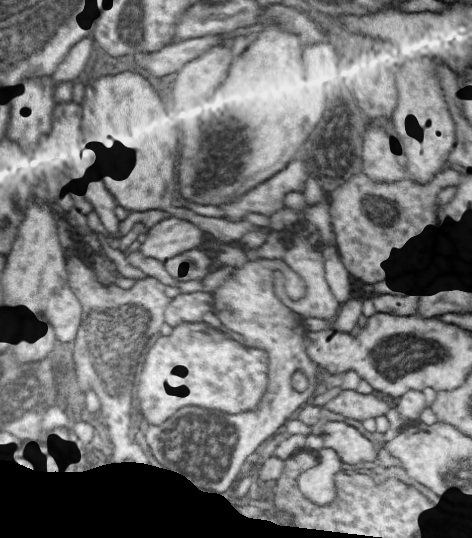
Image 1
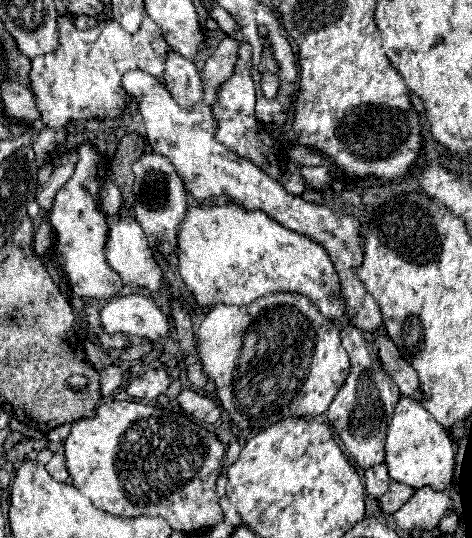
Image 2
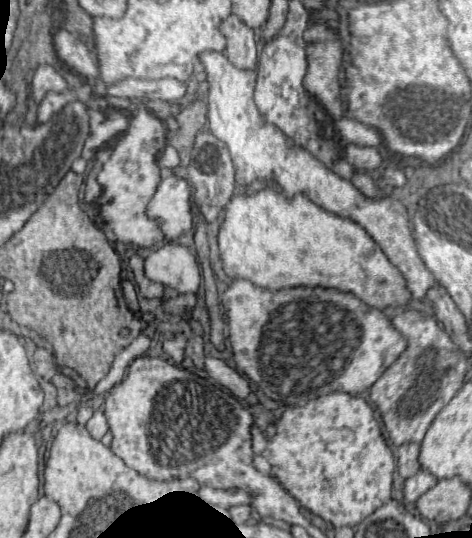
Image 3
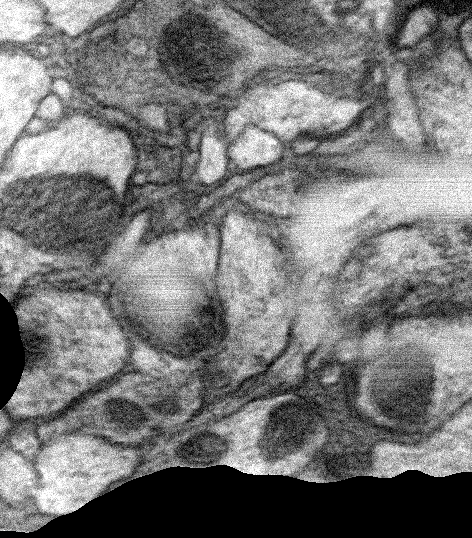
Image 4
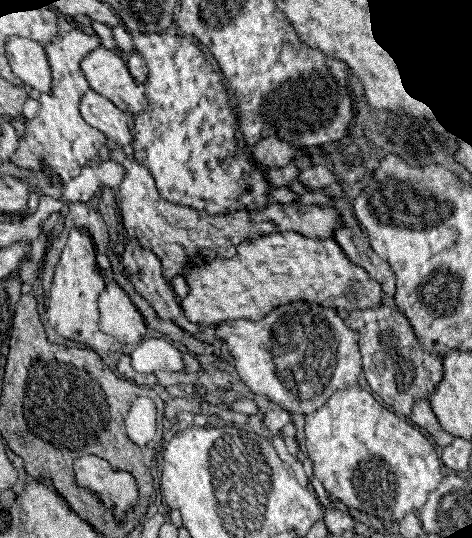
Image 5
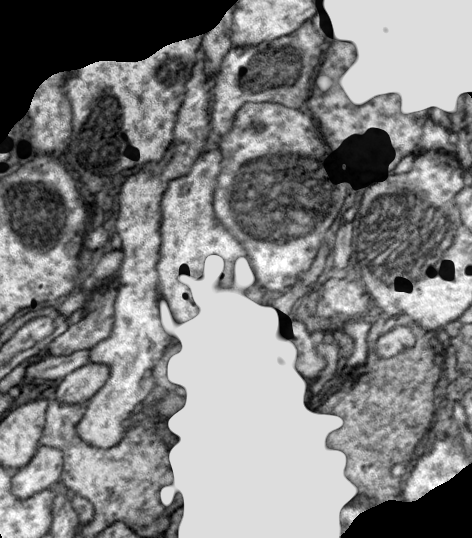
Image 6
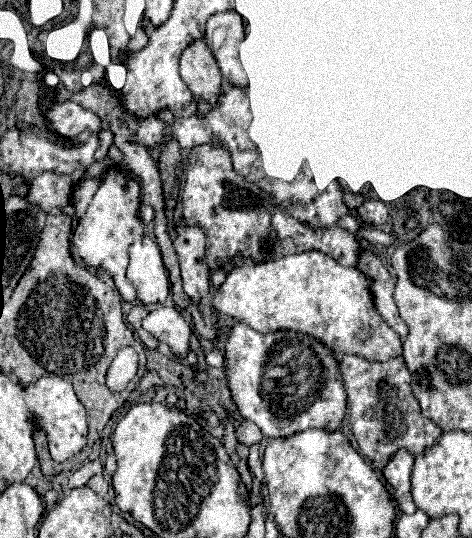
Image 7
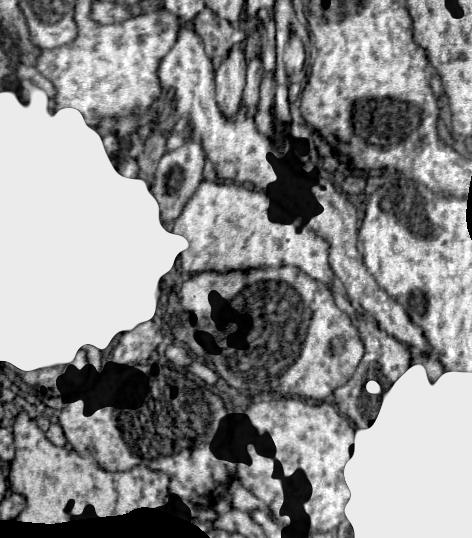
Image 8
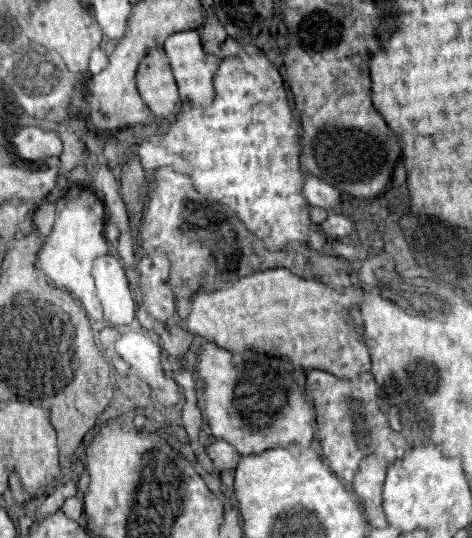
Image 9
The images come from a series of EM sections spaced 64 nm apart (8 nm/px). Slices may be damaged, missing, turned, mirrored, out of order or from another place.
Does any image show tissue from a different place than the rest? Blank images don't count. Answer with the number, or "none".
1

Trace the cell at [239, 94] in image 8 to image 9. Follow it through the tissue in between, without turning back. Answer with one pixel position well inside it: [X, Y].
[155, 83]

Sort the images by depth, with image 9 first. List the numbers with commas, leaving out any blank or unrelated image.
9, 7, 5, 4, 3, 2, 6, 8

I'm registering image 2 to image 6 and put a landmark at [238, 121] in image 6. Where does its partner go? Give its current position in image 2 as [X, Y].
[347, 354]

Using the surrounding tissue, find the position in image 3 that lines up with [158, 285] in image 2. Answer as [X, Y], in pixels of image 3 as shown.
[193, 235]

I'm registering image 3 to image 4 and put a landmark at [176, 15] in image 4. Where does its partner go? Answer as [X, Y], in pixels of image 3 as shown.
[33, 285]

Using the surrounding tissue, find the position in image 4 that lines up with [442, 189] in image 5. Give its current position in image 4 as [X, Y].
[284, 457]

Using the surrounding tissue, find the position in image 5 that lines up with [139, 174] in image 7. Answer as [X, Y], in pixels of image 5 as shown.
[89, 224]

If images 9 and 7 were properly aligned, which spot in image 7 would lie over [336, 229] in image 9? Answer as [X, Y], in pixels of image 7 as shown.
[372, 214]

